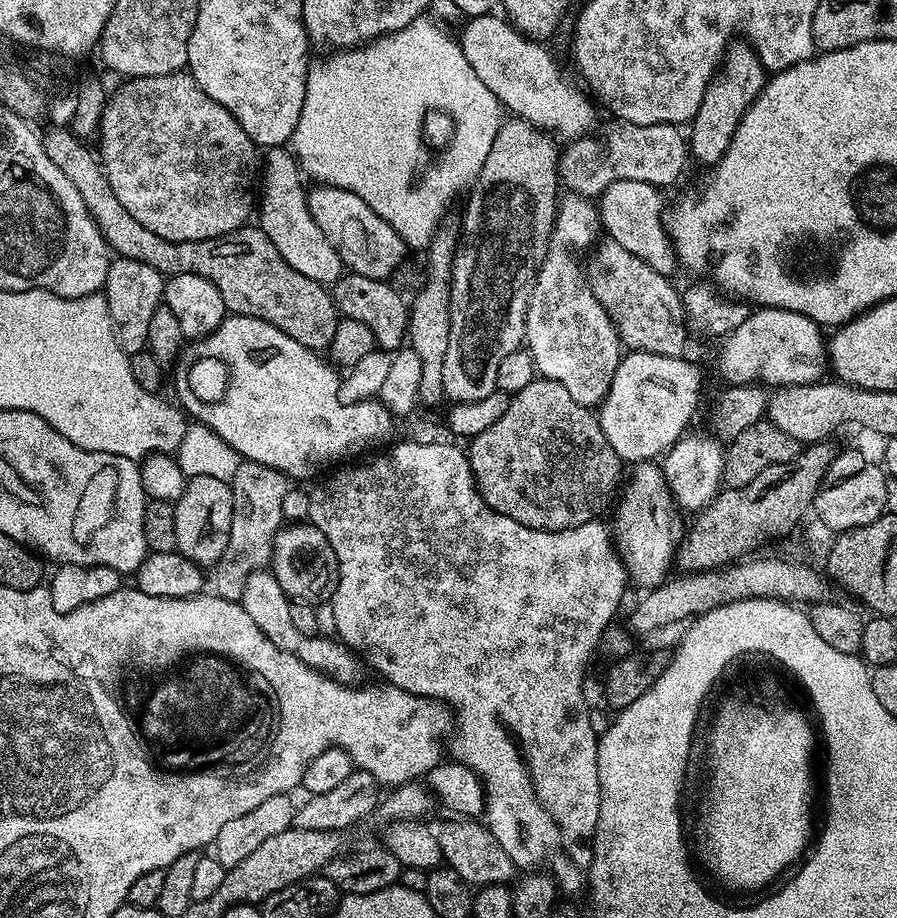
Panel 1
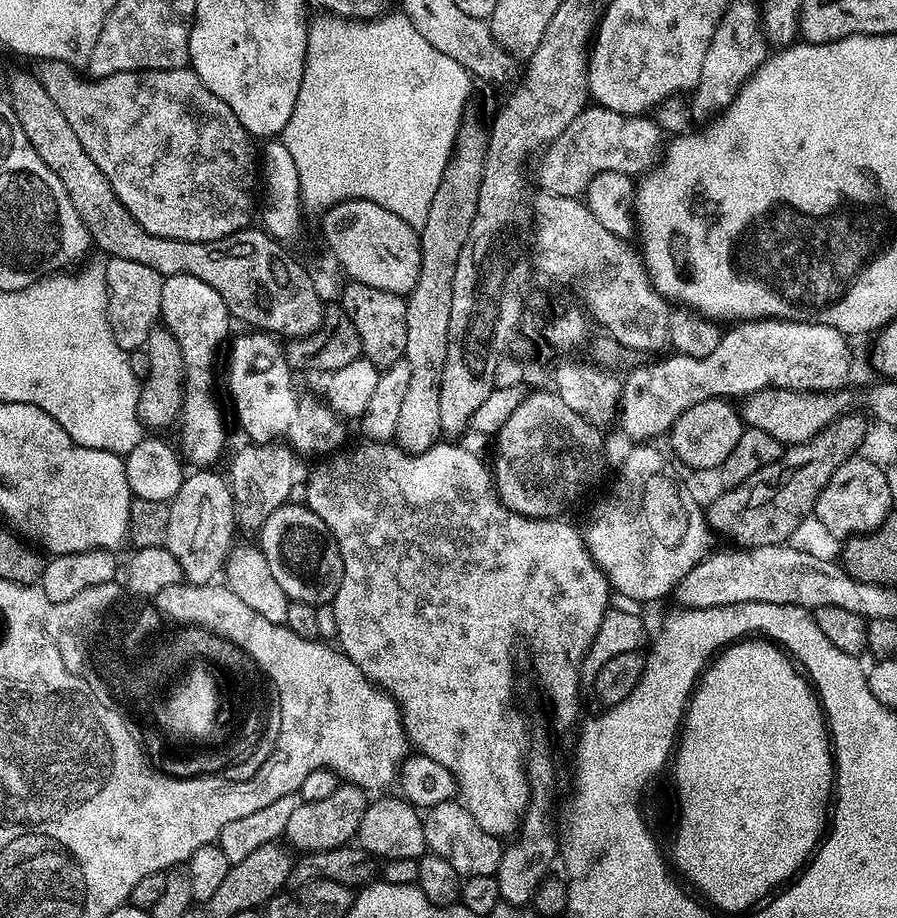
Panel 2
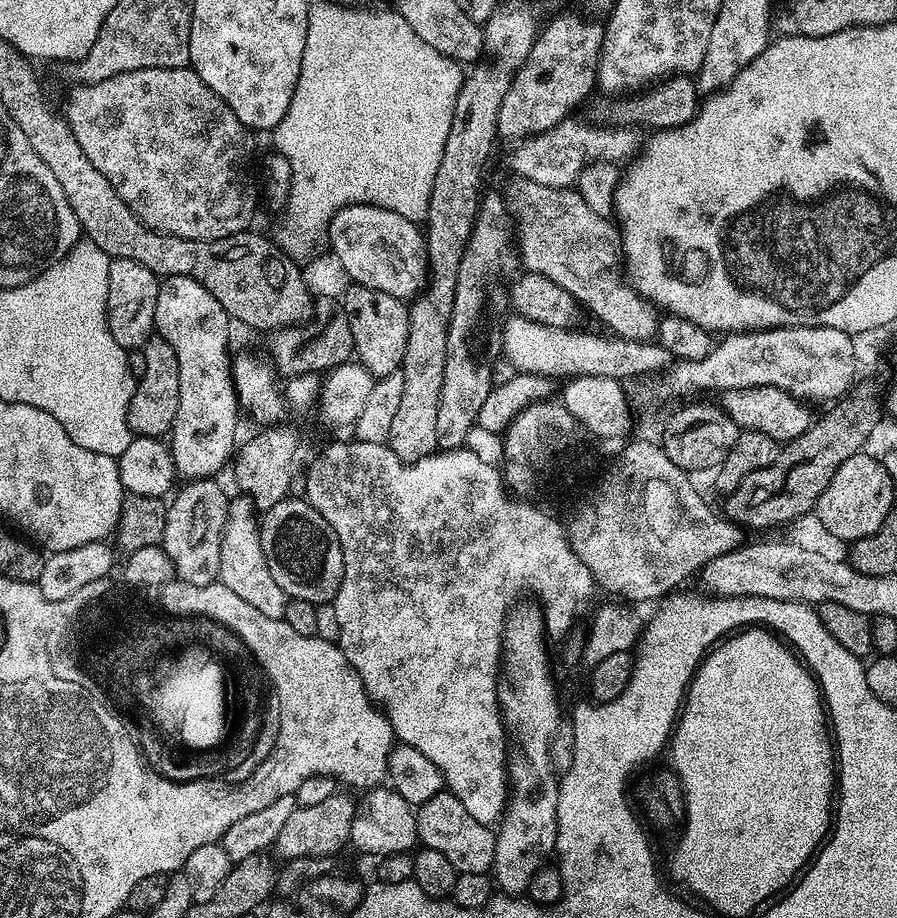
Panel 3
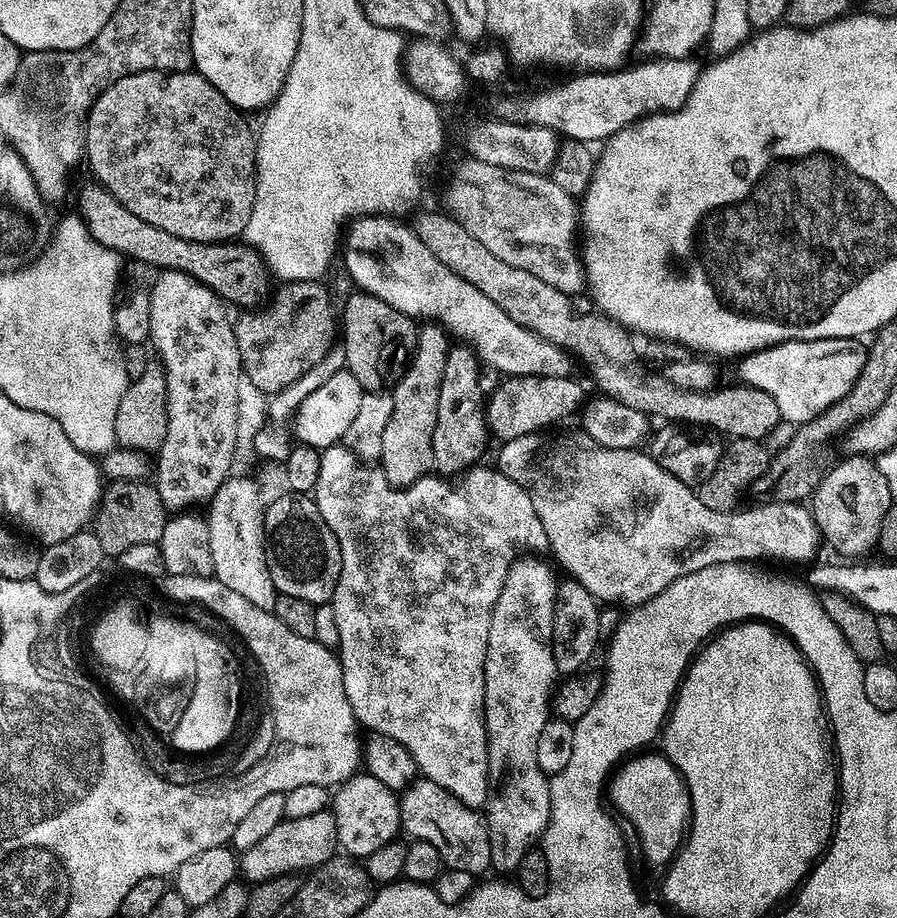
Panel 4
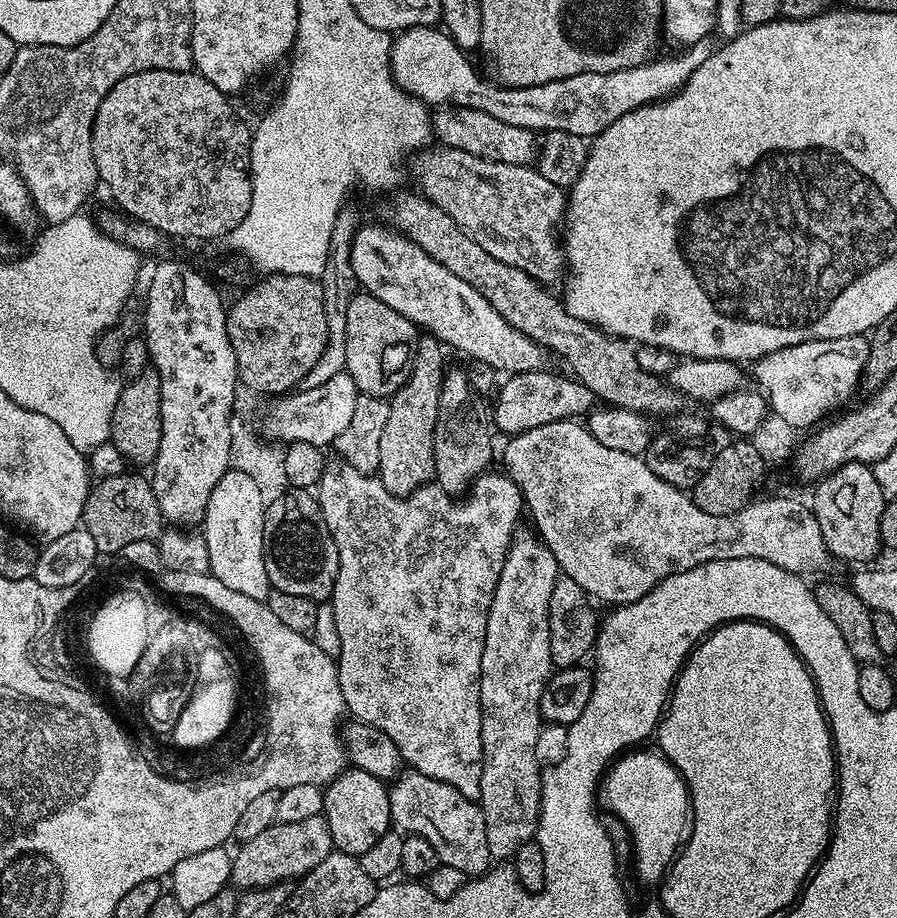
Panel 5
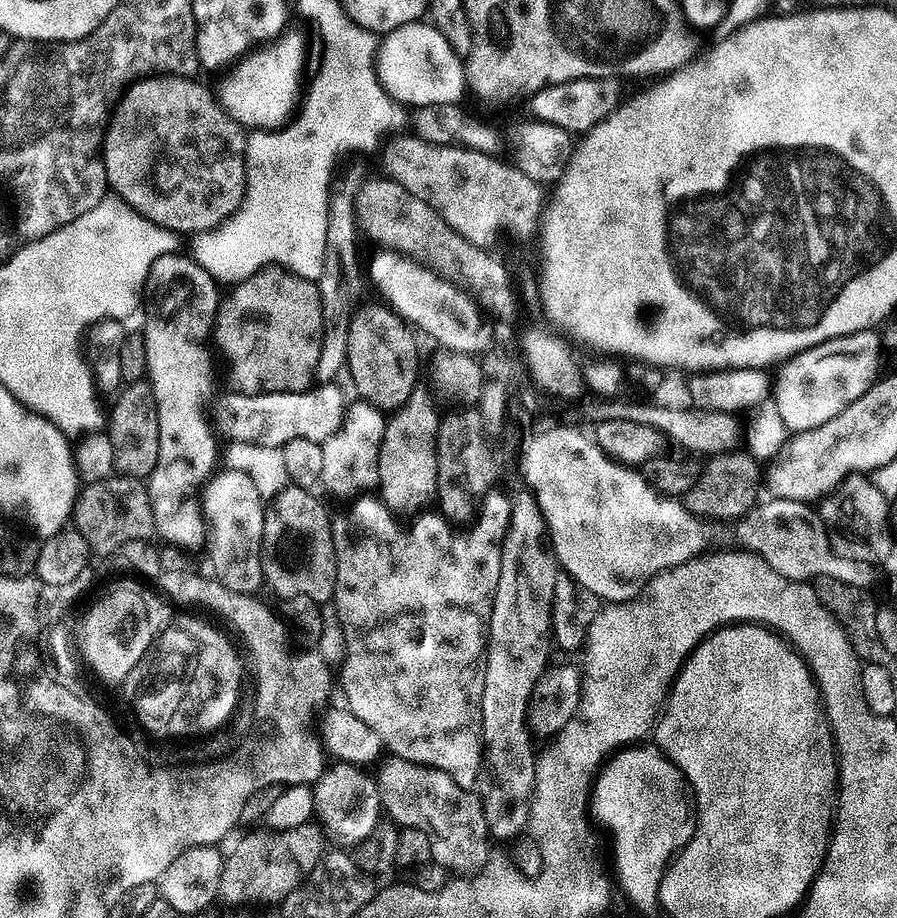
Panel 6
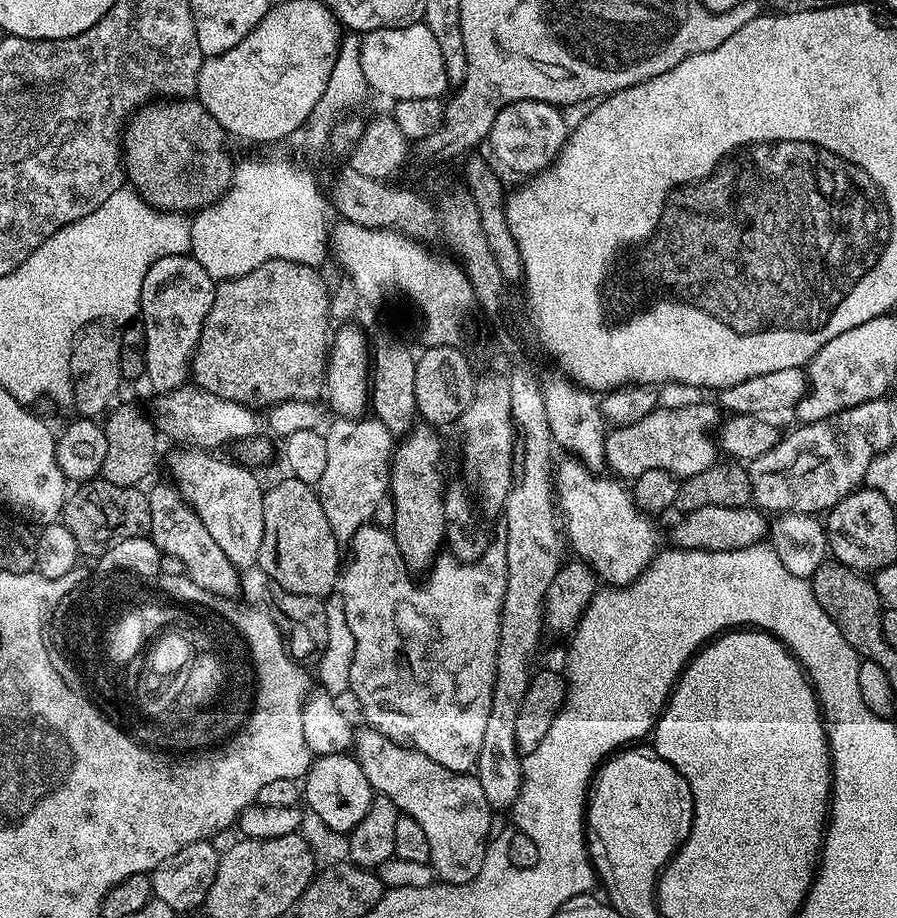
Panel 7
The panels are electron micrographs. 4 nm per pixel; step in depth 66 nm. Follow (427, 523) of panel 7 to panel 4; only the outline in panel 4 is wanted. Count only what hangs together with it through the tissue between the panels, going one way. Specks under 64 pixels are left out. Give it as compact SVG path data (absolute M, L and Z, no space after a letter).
M436 322L421 323L416 333L416 347L401 371L405 372L396 388L391 389L394 410L382 433L382 454L378 463L388 481L397 488L407 488L427 475L431 469L428 467L433 467L434 422L438 422L438 393L442 391L442 373L446 370L449 347L450 336L445 329Z

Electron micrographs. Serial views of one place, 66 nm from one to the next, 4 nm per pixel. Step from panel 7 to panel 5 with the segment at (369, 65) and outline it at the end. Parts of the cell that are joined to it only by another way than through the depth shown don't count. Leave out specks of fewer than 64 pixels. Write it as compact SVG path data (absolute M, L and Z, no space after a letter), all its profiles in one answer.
M421 26L418 28L405 28L392 41L392 55L390 67L392 79L395 80L401 90L428 106L440 106L445 102L455 101L462 94L462 86L466 83L466 73L460 68L452 68L452 64L460 64L464 60L465 53L453 44L447 32L436 26Z

